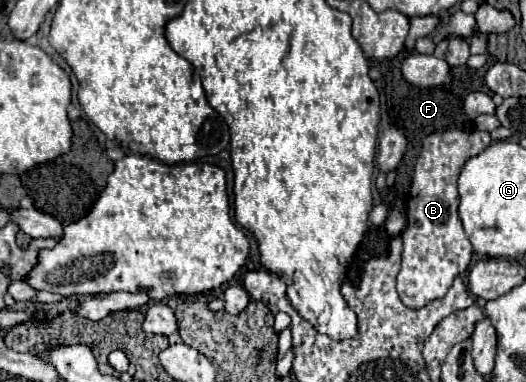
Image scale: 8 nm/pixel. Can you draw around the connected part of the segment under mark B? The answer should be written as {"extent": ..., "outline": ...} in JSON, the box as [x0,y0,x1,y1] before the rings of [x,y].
{"extent":[398,130,492,308],"outline":[[[446,130],[424,140],[422,152],[414,166],[414,178],[408,200],[408,226],[402,232],[404,252],[398,274],[398,296],[408,308],[424,308],[424,304],[442,298],[452,286],[454,278],[464,274],[472,260],[472,244],[458,218],[458,190],[456,180],[464,162],[478,156],[492,142],[488,132]]]}

